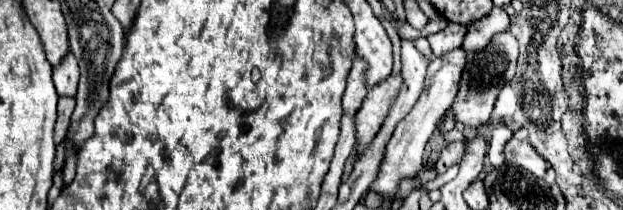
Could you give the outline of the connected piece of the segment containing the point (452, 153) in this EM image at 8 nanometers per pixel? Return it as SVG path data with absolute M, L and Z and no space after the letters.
M453 142L453 144L443 146L443 150L441 150L441 154L439 154L439 160L437 160L437 164L435 164L437 174L443 176L443 174L447 172L447 168L455 166L457 162L461 162L463 152L465 152L465 148L463 148L461 142Z

